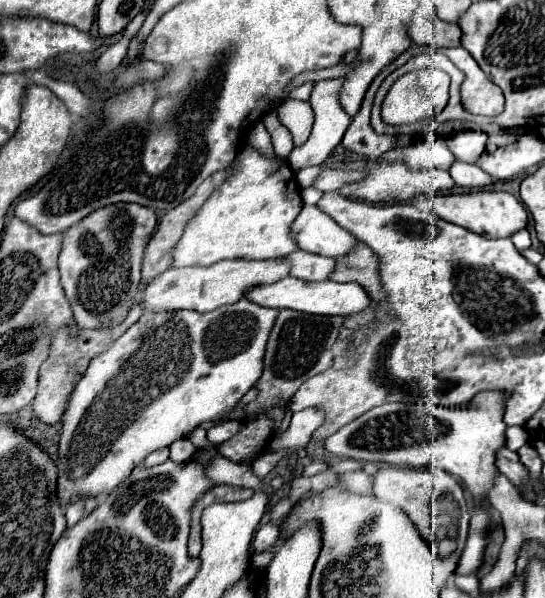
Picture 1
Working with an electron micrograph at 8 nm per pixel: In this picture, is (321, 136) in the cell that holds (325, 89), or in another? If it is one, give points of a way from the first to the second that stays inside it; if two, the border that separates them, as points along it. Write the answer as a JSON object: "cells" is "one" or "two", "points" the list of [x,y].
{"cells":"one","points":[[316,100]]}

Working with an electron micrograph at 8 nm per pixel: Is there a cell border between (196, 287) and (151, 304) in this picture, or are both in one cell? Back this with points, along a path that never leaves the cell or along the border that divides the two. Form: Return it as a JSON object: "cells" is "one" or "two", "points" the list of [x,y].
{"cells":"one","points":[[174,292]]}

